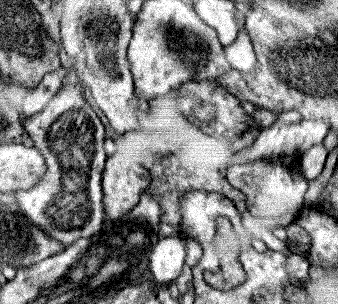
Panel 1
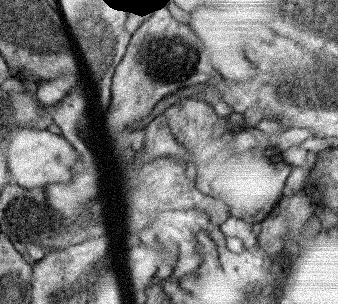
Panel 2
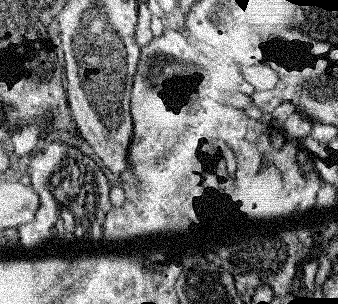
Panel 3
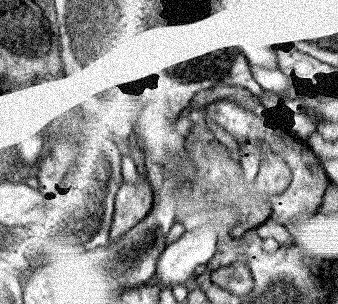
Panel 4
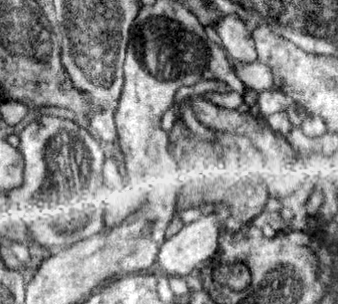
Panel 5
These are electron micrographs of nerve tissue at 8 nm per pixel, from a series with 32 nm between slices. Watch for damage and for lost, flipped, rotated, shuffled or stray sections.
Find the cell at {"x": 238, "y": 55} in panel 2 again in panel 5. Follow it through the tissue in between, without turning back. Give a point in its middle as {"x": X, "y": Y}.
{"x": 257, "y": 76}

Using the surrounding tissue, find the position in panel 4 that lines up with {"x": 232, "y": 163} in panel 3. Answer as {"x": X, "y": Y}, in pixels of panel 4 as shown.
{"x": 236, "y": 156}

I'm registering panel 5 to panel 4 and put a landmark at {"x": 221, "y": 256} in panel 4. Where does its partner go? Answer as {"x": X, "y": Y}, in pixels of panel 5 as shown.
{"x": 220, "y": 253}

